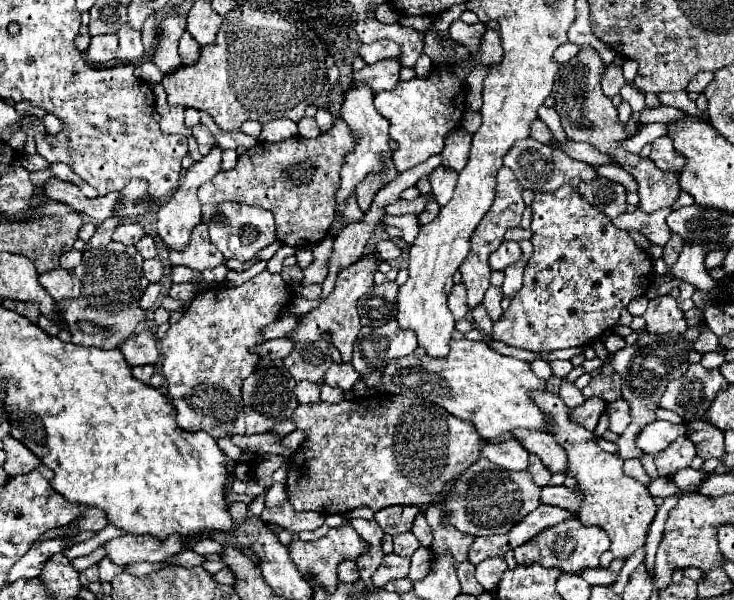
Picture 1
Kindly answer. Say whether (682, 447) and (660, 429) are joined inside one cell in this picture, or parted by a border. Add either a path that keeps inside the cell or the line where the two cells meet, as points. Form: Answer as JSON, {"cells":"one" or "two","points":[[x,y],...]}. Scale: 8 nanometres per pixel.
{"cells":"two","points":[[653,455],[667,448],[673,440],[686,435]]}

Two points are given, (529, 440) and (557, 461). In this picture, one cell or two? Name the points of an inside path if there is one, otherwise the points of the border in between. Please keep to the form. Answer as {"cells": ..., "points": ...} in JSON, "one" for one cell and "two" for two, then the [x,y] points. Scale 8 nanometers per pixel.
{"cells":"one","points":[[544,449]]}

